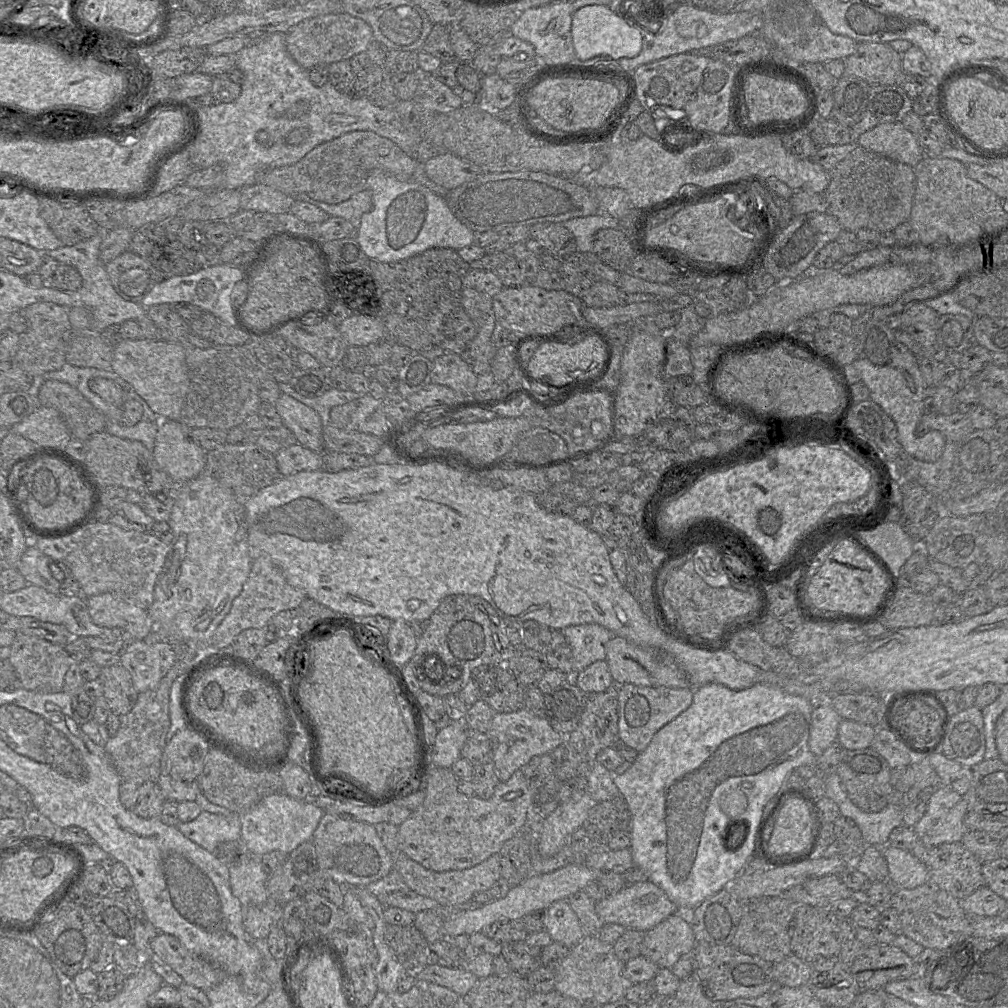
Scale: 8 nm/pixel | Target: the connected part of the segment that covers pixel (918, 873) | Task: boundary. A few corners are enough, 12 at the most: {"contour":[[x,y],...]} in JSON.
{"contour":[[882,848],[888,883],[914,889],[929,880],[927,866],[910,852]]}

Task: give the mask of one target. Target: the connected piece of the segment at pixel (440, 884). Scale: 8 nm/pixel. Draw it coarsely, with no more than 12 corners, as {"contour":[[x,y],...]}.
{"contour":[[403,852],[394,868],[414,892],[461,905],[501,878],[498,855],[462,870],[426,869]]}

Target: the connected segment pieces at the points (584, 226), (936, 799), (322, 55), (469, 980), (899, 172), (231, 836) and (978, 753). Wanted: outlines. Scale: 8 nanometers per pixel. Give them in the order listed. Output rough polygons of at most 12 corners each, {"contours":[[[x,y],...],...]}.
{"contours":[[[595,213],[562,222],[577,252],[592,252],[594,235],[618,228],[619,219]],[[939,785],[912,829],[927,847],[961,842],[965,797]],[[346,12],[306,18],[285,33],[304,68],[349,60],[374,39]],[[429,964],[415,974],[462,997],[479,981],[465,966]],[[857,145],[829,170],[842,230],[909,220],[914,167]],[[201,811],[177,828],[212,853],[241,840],[241,815]],[[982,709],[952,715],[941,753],[967,768],[984,760]]]}

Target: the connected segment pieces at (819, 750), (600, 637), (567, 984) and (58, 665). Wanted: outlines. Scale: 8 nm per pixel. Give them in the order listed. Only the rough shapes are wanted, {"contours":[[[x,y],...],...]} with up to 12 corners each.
{"contours":[[[829,702],[814,704],[808,745],[820,756],[837,741],[842,718]],[[599,624],[560,630],[572,651],[572,675],[605,661],[615,634]],[[585,935],[556,968],[554,991],[602,1006],[633,983],[613,944]],[[16,633],[9,661],[29,691],[57,693],[65,646]]]}

